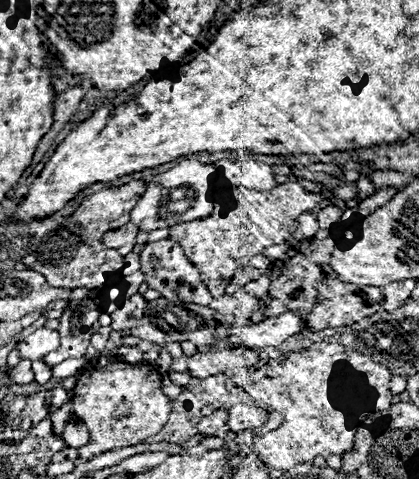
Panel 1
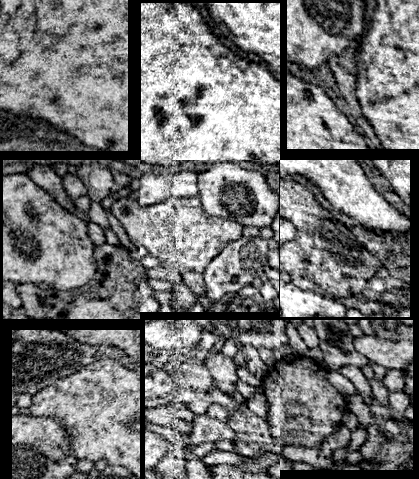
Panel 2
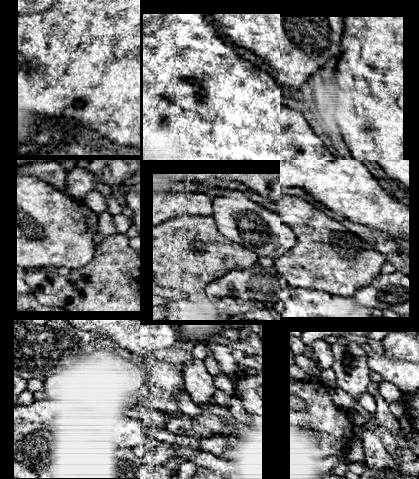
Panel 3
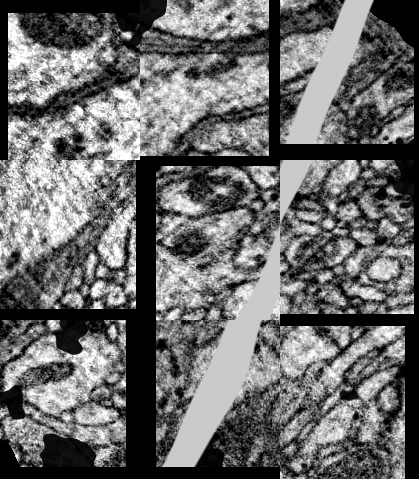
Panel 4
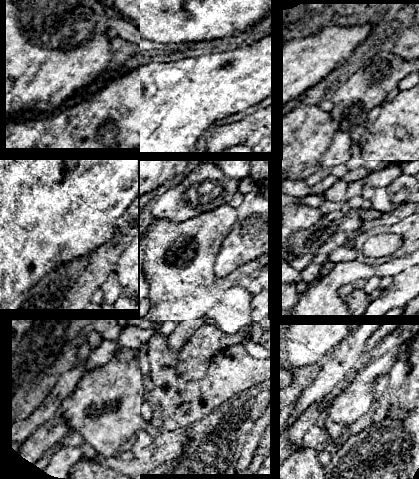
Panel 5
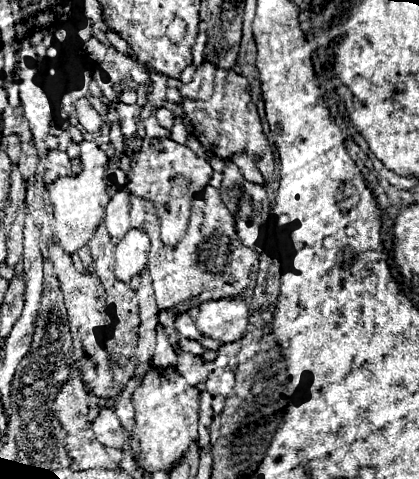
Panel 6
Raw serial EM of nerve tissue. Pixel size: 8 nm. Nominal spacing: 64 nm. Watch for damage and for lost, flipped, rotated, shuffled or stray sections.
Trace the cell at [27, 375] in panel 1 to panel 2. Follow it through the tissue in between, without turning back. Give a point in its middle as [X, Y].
[395, 382]

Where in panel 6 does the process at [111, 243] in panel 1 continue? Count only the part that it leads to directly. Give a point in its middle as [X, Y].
[247, 167]

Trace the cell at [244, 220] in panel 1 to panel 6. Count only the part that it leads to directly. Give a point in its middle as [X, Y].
[212, 262]

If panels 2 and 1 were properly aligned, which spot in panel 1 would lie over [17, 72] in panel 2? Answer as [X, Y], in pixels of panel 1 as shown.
[402, 73]

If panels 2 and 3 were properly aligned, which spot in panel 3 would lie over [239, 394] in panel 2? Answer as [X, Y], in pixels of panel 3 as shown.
[212, 393]

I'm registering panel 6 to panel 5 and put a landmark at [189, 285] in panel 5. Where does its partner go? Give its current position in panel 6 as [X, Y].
[180, 271]

